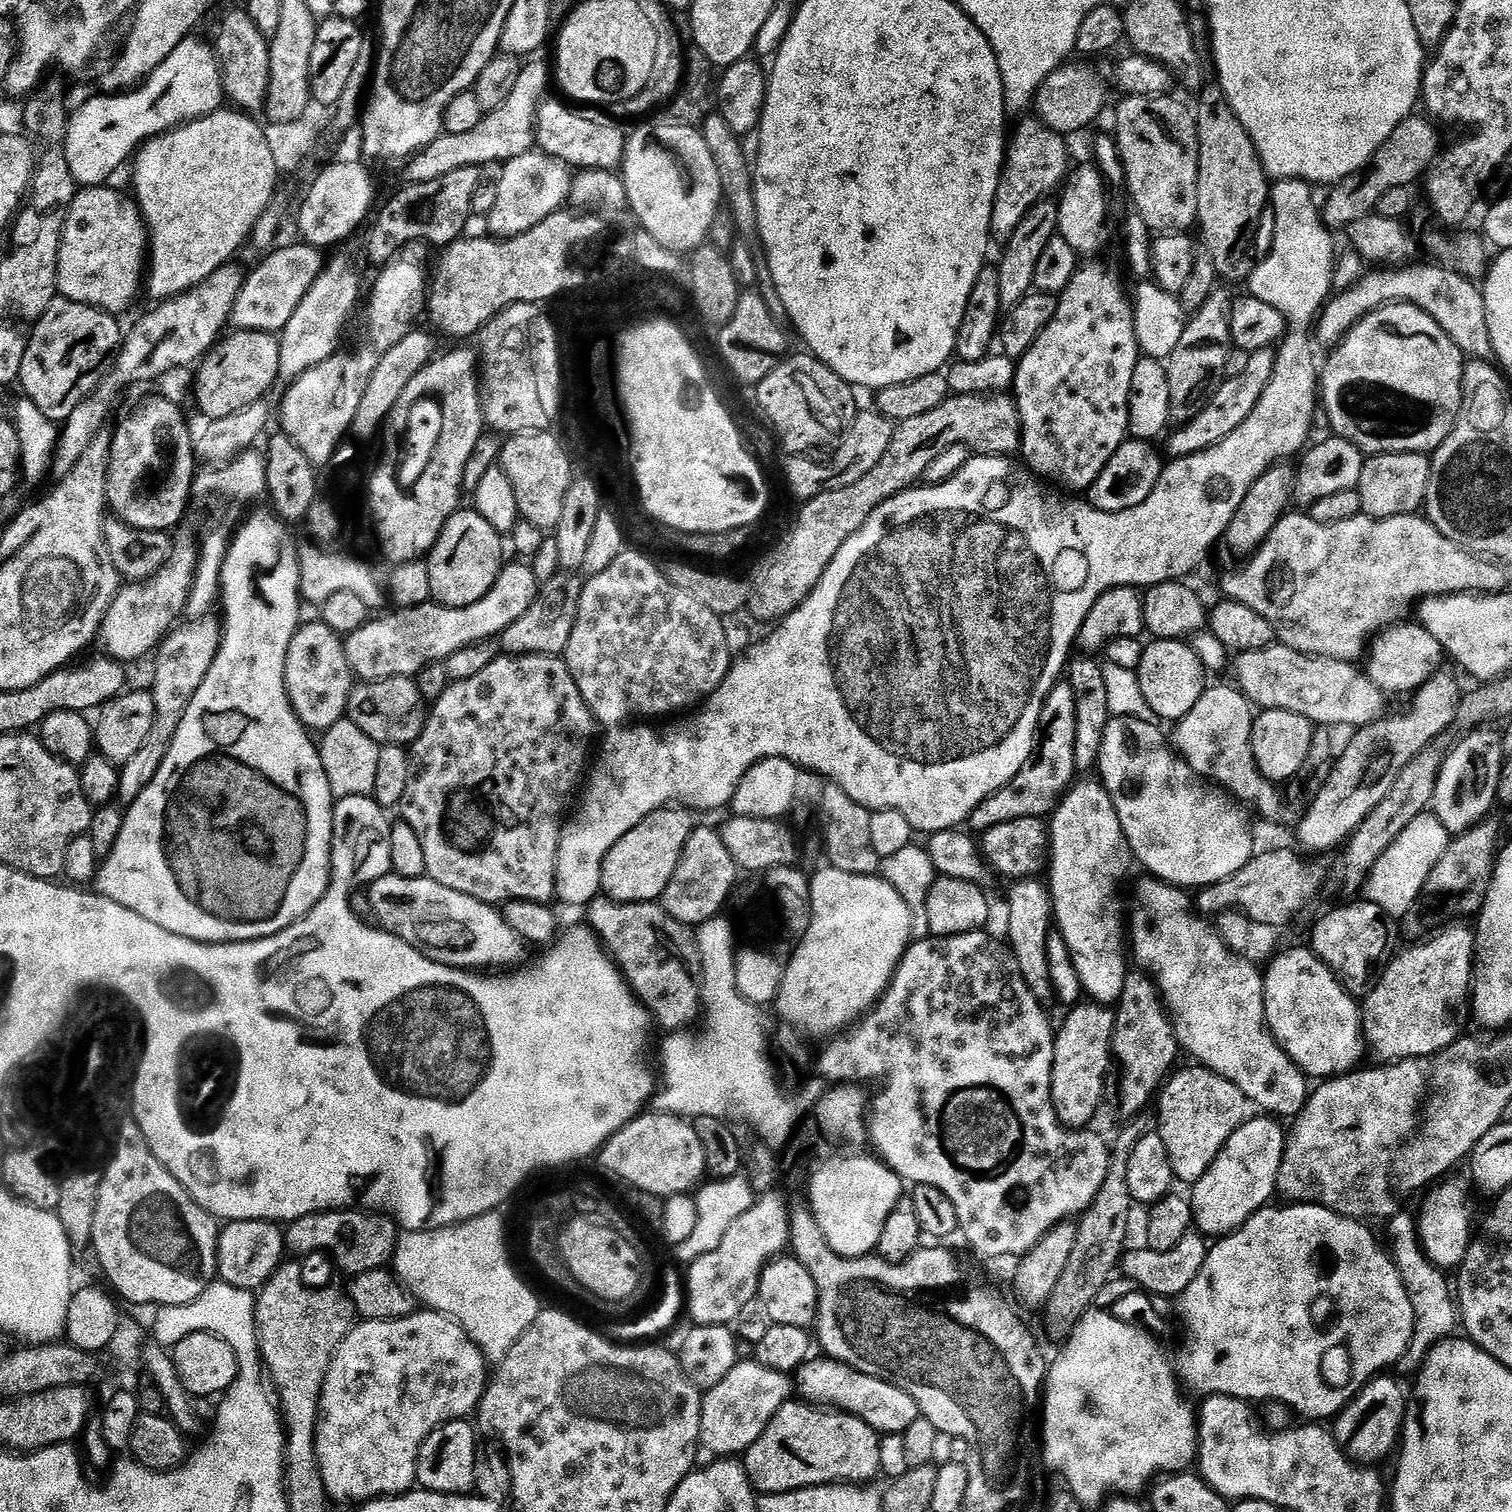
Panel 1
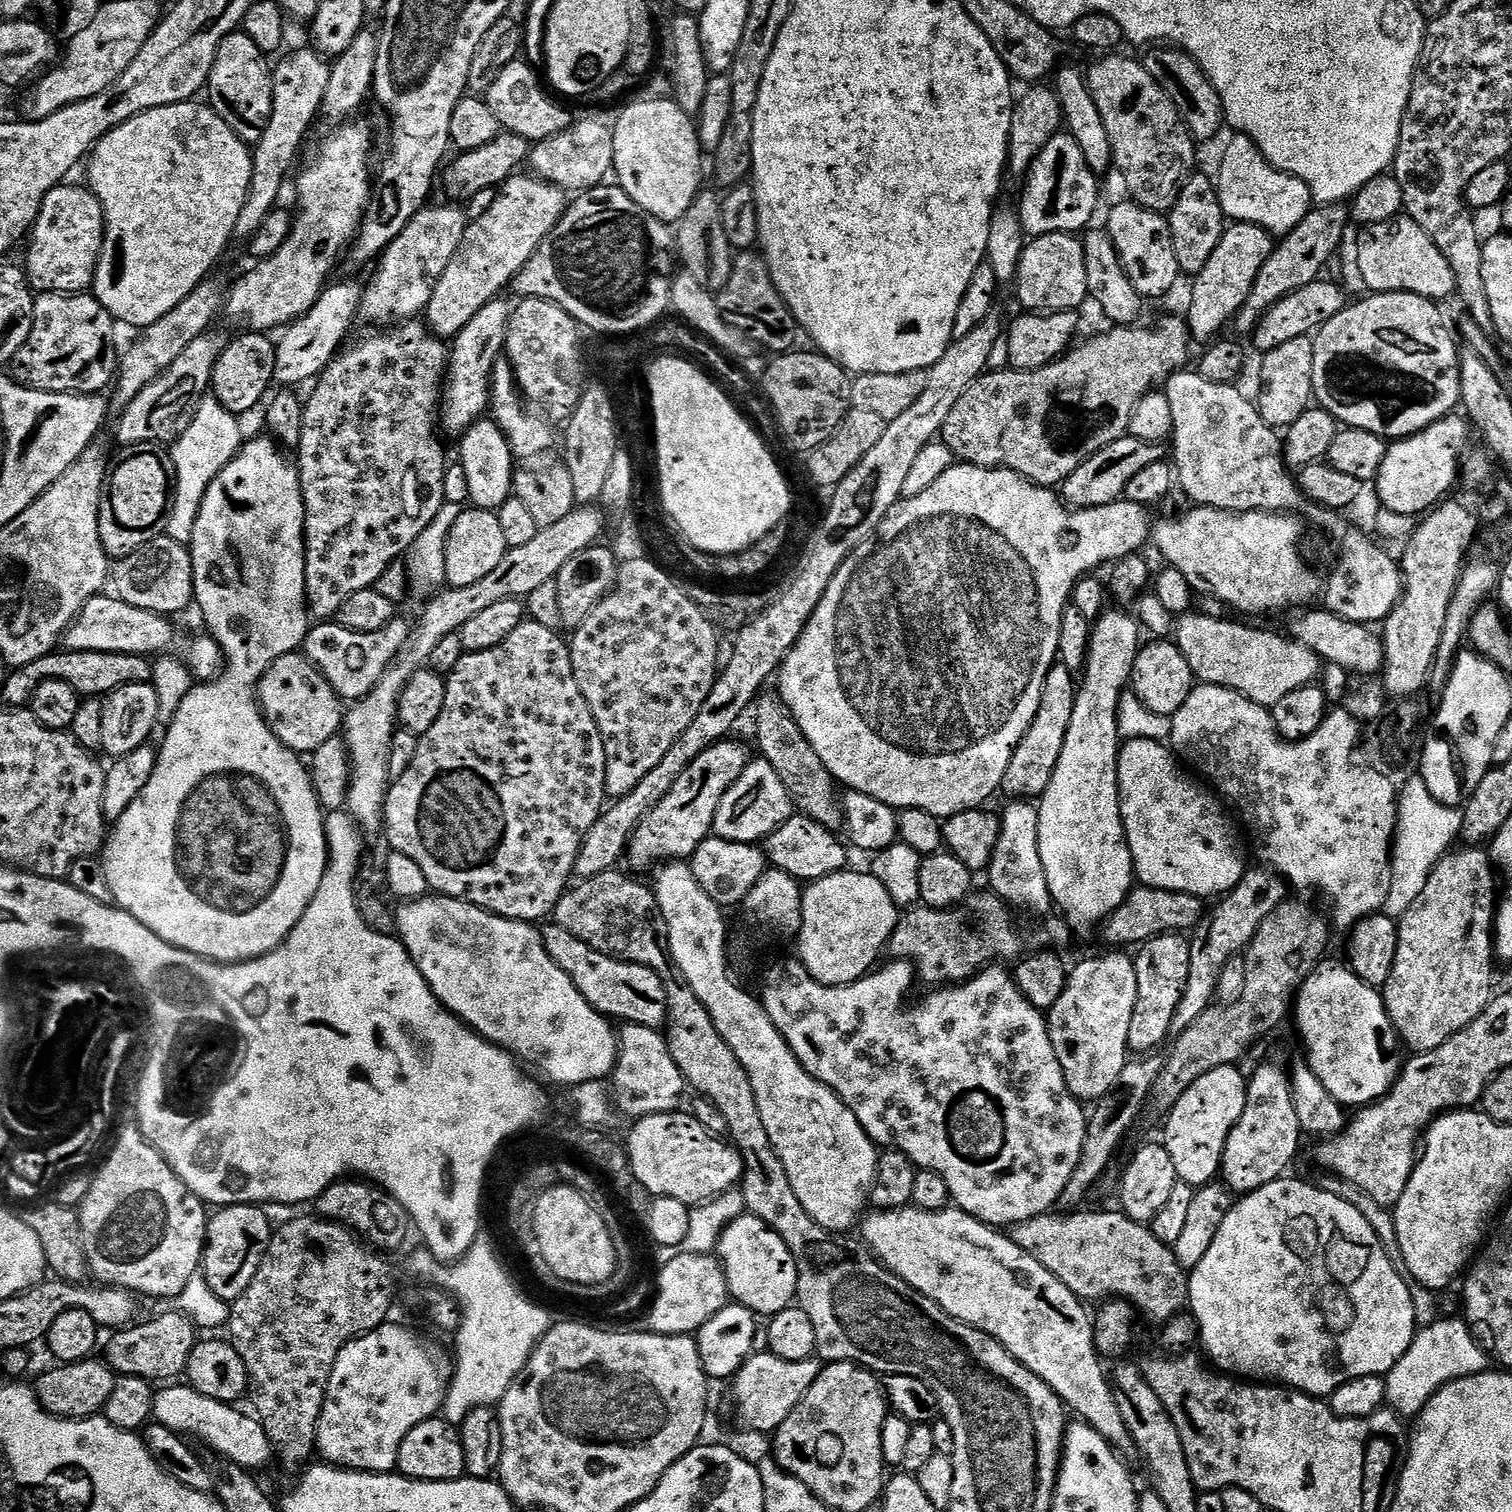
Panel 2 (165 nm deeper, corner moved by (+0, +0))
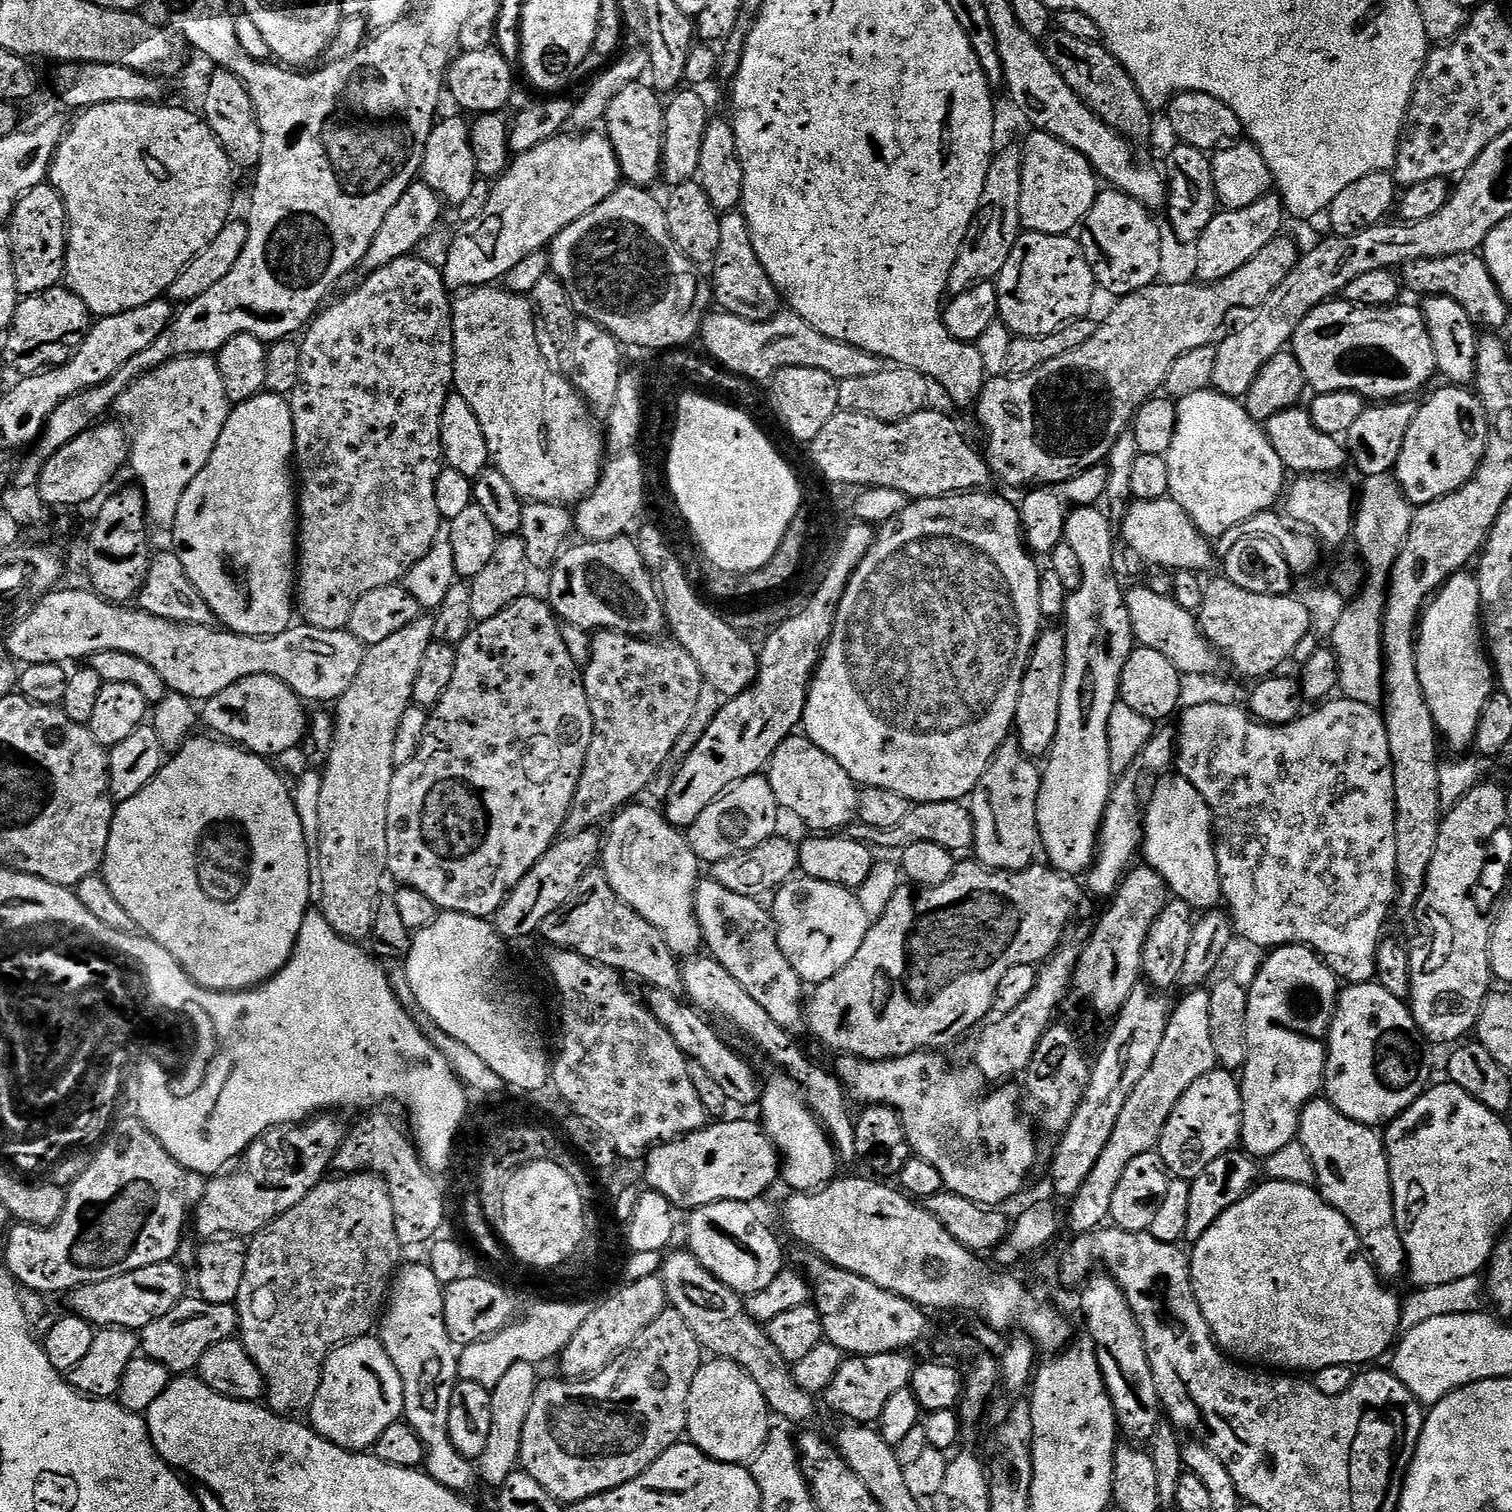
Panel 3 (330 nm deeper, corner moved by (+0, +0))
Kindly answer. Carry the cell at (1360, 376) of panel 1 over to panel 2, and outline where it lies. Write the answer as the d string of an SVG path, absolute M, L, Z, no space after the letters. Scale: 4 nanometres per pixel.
M1377 292L1365 297L1357 304L1349 303L1315 333L1312 395L1343 427L1366 430L1389 442L1404 440L1457 411L1462 352L1456 349L1457 337L1454 332L1452 337L1433 301L1405 292Z

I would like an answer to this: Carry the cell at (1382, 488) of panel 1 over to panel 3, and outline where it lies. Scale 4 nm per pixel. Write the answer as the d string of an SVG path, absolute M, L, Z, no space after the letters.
M1443 386L1425 404L1416 409L1414 422L1410 422L1410 430L1406 430L1406 442L1402 442L1402 454L1398 454L1398 462L1394 469L1396 481L1404 496L1414 506L1429 504L1454 490L1458 490L1478 470L1484 457L1488 441L1488 415L1483 402L1475 391L1464 386Z

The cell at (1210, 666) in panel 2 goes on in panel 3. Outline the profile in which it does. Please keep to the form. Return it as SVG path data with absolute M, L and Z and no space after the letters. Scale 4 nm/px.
M1138 586L1125 593L1130 610L1132 633L1135 641L1145 648L1165 654L1175 668L1183 674L1215 675L1222 665L1222 658L1199 630L1195 613L1184 609L1173 597L1162 595L1150 588Z

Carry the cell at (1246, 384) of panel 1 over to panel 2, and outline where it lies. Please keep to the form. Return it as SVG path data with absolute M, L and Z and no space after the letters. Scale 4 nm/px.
M1130 435L1124 436L1121 440L1110 442L1110 446L1098 450L1094 458L1086 458L1086 462L1078 466L1078 470L1074 470L1074 474L1070 474L1070 478L1066 478L1064 483L1059 485L1059 495L1071 509L1097 508L1113 504L1115 500L1123 497L1126 482L1130 482L1134 474L1139 474L1146 466L1161 463L1165 456L1166 448L1163 443L1151 444Z

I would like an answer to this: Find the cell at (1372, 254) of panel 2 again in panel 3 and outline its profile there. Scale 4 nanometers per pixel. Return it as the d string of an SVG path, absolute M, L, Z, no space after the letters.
M1467 252L1446 258L1418 258L1404 265L1402 284L1407 291L1409 288L1419 298L1449 296L1470 314L1473 321L1488 327L1485 329L1500 330L1496 328L1504 327L1508 320L1510 306L1502 299L1497 284L1479 253Z

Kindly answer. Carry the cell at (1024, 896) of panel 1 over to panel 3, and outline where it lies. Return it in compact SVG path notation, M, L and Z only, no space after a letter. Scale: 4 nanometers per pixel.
M1005 742L972 791L970 811L974 822L975 859L985 868L1020 872L1037 859L1040 832L1036 828L1036 811L1042 772L1036 764L1037 761L1026 755L1018 743Z

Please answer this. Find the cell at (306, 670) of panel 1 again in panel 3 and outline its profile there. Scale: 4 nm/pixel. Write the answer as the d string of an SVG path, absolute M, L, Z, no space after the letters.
M258 674L247 676L234 686L226 686L222 694L203 701L198 716L213 737L227 740L229 744L247 748L256 756L273 758L288 752L310 728L310 715L305 701L286 682L277 676Z

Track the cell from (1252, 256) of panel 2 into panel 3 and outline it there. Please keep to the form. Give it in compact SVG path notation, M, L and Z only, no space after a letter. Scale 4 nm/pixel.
M1269 194L1258 198L1250 206L1241 208L1229 208L1217 211L1215 218L1202 230L1200 239L1194 245L1194 251L1198 256L1198 268L1196 280L1204 284L1213 284L1215 280L1226 278L1234 274L1234 270L1242 270L1258 250L1262 250L1277 236L1281 235L1280 228L1286 221L1284 201L1279 195Z

